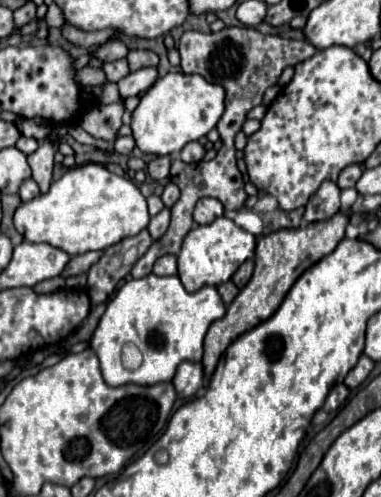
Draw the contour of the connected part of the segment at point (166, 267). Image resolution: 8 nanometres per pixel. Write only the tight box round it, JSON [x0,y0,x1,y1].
[154,255,176,275]

